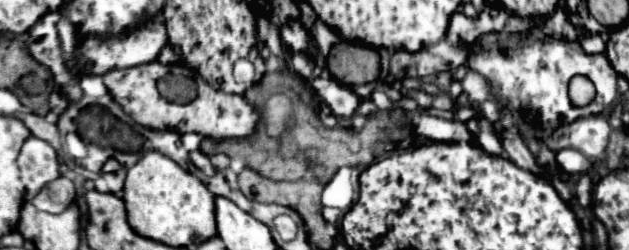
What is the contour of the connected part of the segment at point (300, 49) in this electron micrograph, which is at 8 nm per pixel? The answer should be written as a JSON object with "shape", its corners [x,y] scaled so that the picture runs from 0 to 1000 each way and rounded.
{"shape":[[[471,76],[455,92],[455,108],[448,116],[445,148],[448,148],[448,164],[455,172],[455,188],[464,212],[486,212],[490,188],[493,188],[493,140],[483,116],[483,100],[477,84],[471,84]]]}

